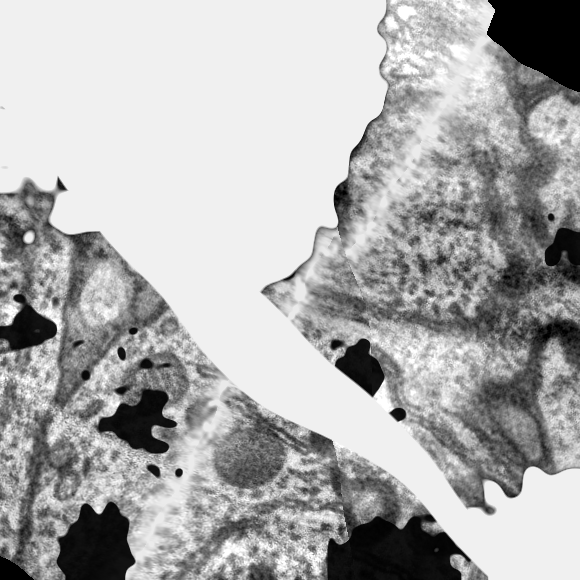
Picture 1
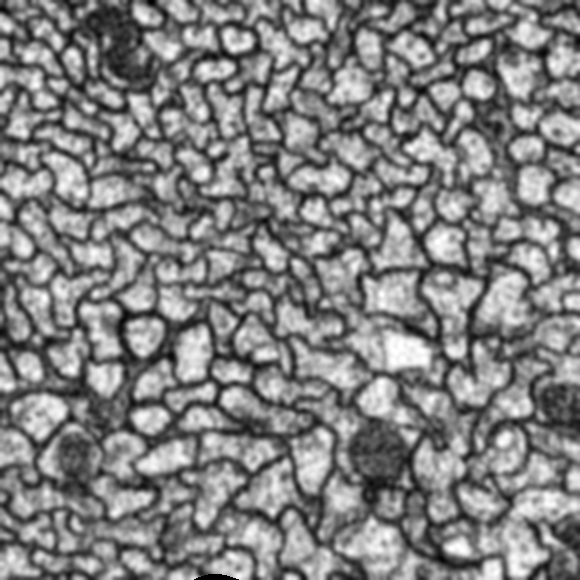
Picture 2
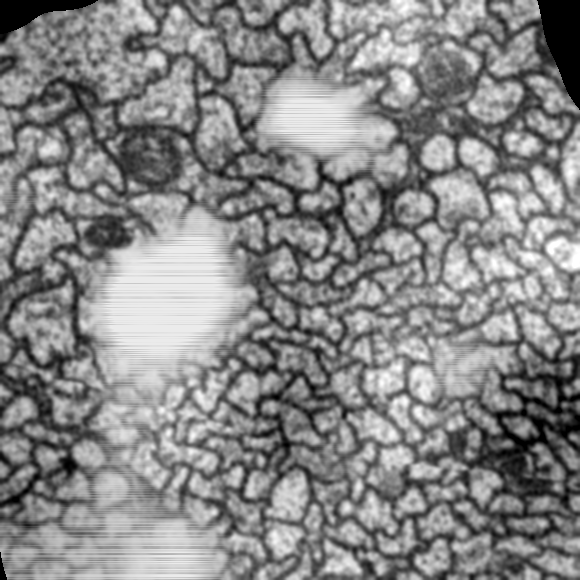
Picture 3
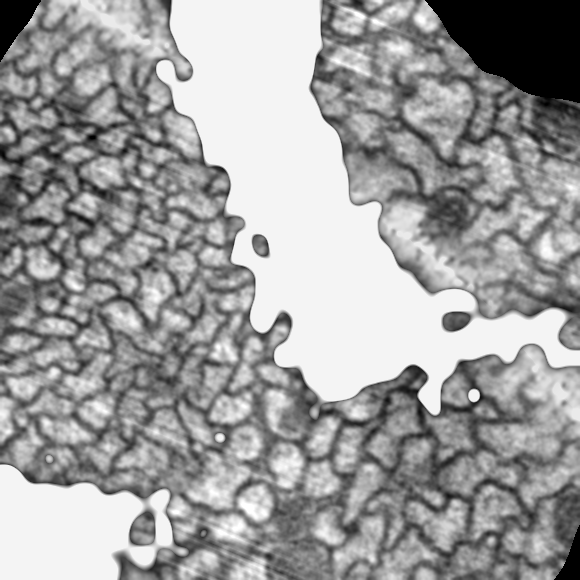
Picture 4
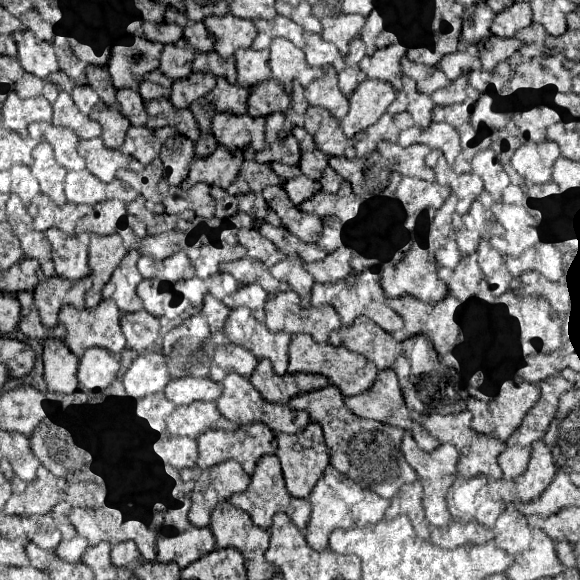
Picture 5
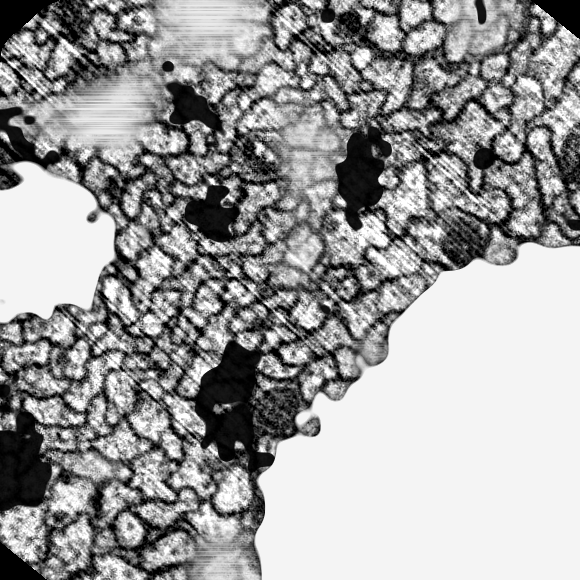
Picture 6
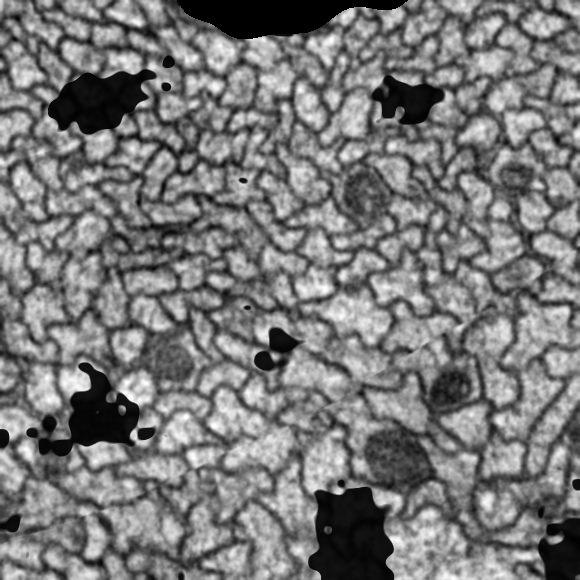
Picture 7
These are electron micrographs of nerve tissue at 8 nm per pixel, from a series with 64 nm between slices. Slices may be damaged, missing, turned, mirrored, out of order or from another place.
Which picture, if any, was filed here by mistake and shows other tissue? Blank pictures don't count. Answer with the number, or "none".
1

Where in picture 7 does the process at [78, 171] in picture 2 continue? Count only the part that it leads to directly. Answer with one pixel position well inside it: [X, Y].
[32, 194]

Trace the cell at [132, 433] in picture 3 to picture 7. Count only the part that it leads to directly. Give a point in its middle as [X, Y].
[506, 245]

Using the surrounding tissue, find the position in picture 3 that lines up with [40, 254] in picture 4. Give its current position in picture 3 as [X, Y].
[477, 489]

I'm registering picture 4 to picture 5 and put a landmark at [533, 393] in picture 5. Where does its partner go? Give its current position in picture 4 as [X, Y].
[502, 137]

